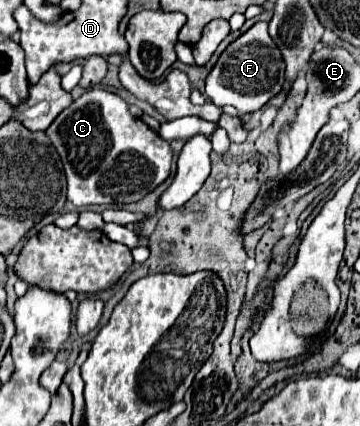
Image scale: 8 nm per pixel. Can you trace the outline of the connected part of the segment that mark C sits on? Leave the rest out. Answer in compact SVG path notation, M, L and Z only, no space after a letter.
M101 87L87 89L71 107L57 115L45 133L63 161L67 199L75 207L109 205L113 195L117 195L117 203L135 203L163 183L171 171L169 143L133 117L119 95Z

